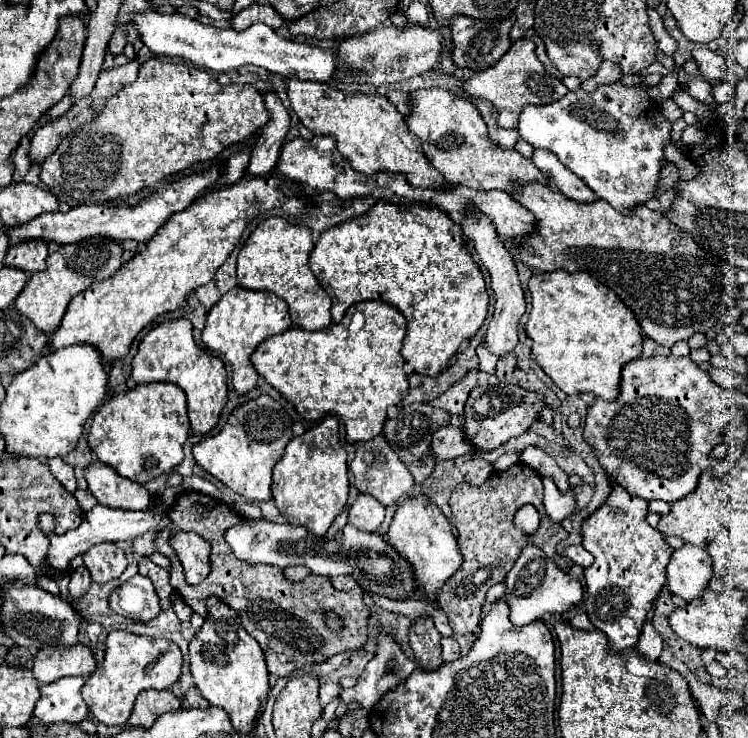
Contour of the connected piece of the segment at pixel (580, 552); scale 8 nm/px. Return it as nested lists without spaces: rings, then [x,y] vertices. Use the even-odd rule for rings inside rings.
[[[568,545],[564,549],[564,555],[574,563],[574,565],[580,565],[580,567],[588,567],[592,563],[592,555],[582,547],[582,545]]]

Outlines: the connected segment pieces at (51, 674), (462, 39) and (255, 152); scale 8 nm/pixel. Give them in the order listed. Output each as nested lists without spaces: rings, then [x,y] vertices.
[[[86,645],[44,647],[34,657],[32,673],[46,685],[68,675],[90,675],[96,669],[96,659]]]
[[[452,17],[450,29],[452,29],[452,61],[458,69],[470,69],[470,71],[484,71],[490,65],[494,65],[508,49],[510,49],[510,29],[514,25],[514,17],[508,17],[504,21],[496,23],[482,23],[476,19],[466,17]]]
[[[266,91],[264,101],[266,101],[270,121],[260,131],[256,147],[252,149],[250,165],[248,165],[248,173],[252,175],[266,175],[276,167],[280,149],[290,131],[290,115],[282,105],[280,97],[274,91]]]

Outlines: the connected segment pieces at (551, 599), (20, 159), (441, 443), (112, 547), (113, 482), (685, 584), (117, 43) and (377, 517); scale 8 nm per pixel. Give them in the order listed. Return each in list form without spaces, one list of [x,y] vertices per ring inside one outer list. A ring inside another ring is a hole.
[[[534,545],[522,551],[504,583],[504,601],[510,607],[510,623],[514,623],[516,627],[538,621],[546,613],[564,613],[570,607],[578,605],[582,599],[582,585],[570,573],[564,573],[556,563],[550,563],[550,559],[542,555],[542,549]]]
[[[26,137],[26,139],[22,139],[20,147],[14,151],[14,165],[16,165],[16,169],[14,169],[14,181],[22,181],[24,175],[28,173],[30,165],[32,165],[30,159],[28,159],[28,151],[30,151],[30,139]]]
[[[440,427],[430,441],[430,449],[434,455],[434,461],[448,461],[448,459],[456,459],[462,455],[472,455],[476,453],[474,447],[470,449],[470,443],[466,443],[466,439],[462,439],[462,429],[460,427]]]
[[[100,543],[98,547],[92,547],[90,551],[86,551],[84,567],[90,571],[90,577],[94,583],[108,583],[108,581],[118,579],[122,571],[126,569],[126,555],[116,543]]]
[[[92,461],[86,467],[84,479],[88,483],[88,491],[98,499],[100,505],[134,511],[142,511],[152,505],[152,497],[142,485],[122,479],[116,475],[116,471],[112,471],[112,467],[100,461]]]
[[[684,545],[676,549],[666,565],[666,585],[672,595],[686,601],[696,599],[708,587],[712,577],[712,561],[702,547]]]
[[[120,25],[120,27],[114,31],[112,39],[108,41],[108,51],[110,51],[112,55],[120,55],[120,53],[124,53],[124,47],[126,47],[126,25]]]
[[[360,493],[354,505],[350,507],[350,525],[374,533],[378,531],[382,521],[384,521],[384,505],[378,499]]]

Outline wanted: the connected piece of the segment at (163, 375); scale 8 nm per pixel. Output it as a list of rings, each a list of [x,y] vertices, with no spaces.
[[[188,319],[164,321],[144,335],[132,361],[132,379],[136,383],[170,381],[182,387],[188,397],[188,417],[192,433],[196,435],[206,435],[210,429],[214,429],[220,419],[220,411],[226,405],[228,377],[224,363],[196,345],[192,335],[192,323]]]

